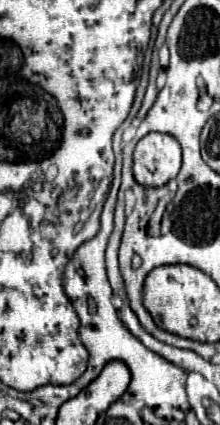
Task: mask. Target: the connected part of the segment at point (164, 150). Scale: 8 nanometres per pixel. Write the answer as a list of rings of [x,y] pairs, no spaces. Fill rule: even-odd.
[[[150,132],[136,144],[132,172],[140,186],[156,188],[178,174],[180,162],[180,144],[170,134]]]

